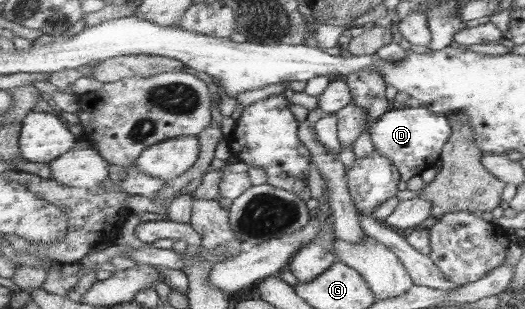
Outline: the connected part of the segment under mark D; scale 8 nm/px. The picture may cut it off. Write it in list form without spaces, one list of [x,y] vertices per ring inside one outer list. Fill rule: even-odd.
[[[392,105],[369,130],[375,150],[392,161],[392,165],[400,171],[402,181],[406,182],[414,176],[421,176],[424,170],[433,168],[441,160],[444,146],[454,134],[451,122],[446,115],[436,114],[426,107],[407,107]]]

